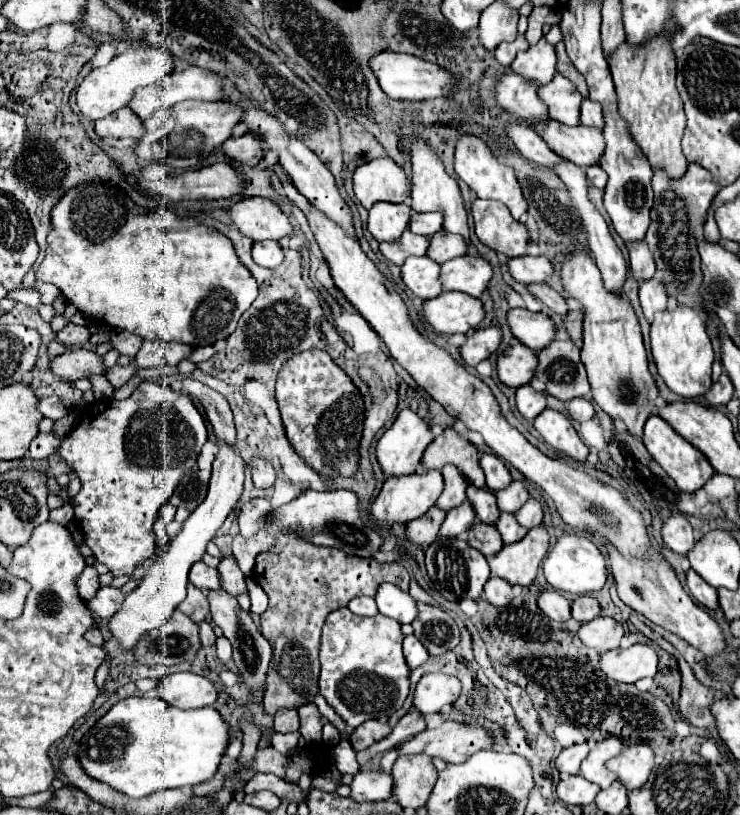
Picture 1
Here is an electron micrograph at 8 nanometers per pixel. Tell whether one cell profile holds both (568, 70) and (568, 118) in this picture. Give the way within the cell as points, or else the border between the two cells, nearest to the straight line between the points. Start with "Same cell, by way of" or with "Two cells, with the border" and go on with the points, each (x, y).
Two cells, with the border (557, 72), (560, 73), (560, 75), (566, 77), (566, 79), (569, 79), (576, 86), (576, 89), (580, 92), (580, 95), (582, 95), (583, 98)

